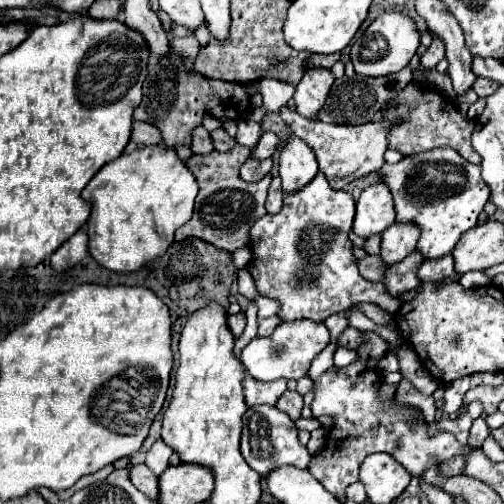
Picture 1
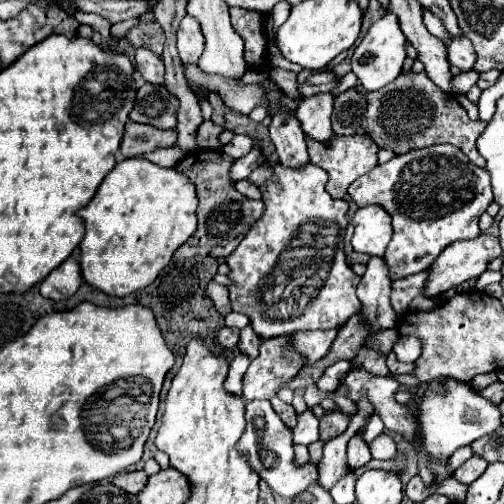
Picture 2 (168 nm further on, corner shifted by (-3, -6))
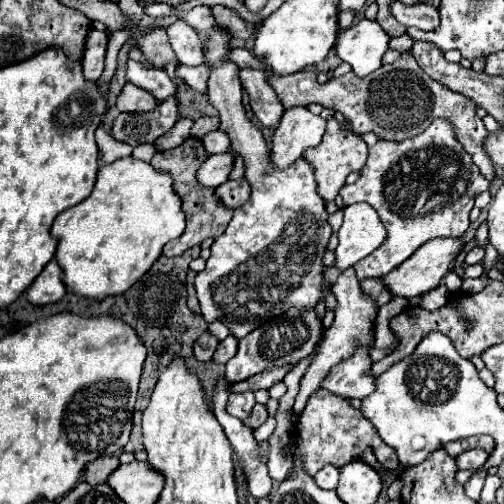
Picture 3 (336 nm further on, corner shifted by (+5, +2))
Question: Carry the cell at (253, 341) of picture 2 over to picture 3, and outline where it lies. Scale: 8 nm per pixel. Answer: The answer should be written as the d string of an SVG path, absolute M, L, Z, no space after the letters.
M228 336L228 340L222 340L218 344L218 348L216 348L214 356L212 356L212 362L214 364L226 364L234 356L236 348L238 348L238 340L234 336Z

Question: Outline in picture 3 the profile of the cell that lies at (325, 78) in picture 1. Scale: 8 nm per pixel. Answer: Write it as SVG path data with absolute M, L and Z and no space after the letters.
M304 106L286 110L270 144L270 162L284 170L292 166L306 150L320 144L326 120L314 116Z

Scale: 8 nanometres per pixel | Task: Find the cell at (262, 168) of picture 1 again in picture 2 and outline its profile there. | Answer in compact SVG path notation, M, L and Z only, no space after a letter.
M240 180L240 182L236 182L236 190L242 192L244 196L248 196L248 198L262 198L260 188L258 188L256 184L252 184L250 180Z

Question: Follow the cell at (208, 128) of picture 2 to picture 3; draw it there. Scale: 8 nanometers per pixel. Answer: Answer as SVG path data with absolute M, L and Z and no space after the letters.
M180 118L164 136L160 136L160 140L156 140L156 152L166 152L174 146L178 146L180 142L184 142L190 136L190 128L192 128L192 120L188 118Z

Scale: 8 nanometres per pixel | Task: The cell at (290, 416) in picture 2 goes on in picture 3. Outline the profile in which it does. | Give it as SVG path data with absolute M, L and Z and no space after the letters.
M256 404L256 406L254 406L254 410L252 410L252 414L244 420L244 426L248 426L248 428L258 428L260 424L264 424L264 422L266 422L266 418L268 418L266 406Z

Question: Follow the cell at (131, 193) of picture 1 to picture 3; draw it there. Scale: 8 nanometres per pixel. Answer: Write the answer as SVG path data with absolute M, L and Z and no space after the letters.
M132 156L106 164L98 170L92 194L80 204L56 216L50 234L58 240L54 254L54 260L58 264L52 260L42 270L42 274L32 282L32 286L28 288L28 302L30 304L58 302L66 294L66 288L76 296L94 300L124 294L150 270L150 266L162 254L164 244L178 238L184 232L184 226L186 226L184 212L180 208L180 198L172 192L172 178L168 178L164 172L156 172L146 162L134 160Z

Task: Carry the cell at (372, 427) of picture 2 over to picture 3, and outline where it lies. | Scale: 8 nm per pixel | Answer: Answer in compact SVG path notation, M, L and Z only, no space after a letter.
M328 466L324 470L318 470L314 474L314 480L324 490L336 490L336 484L338 484L338 468L336 466Z

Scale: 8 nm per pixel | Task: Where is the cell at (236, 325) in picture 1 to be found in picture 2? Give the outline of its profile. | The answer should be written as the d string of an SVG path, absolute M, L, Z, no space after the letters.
M222 328L222 330L218 332L218 342L220 342L224 348L228 348L228 350L236 348L238 338L240 338L240 330L238 330L238 328Z

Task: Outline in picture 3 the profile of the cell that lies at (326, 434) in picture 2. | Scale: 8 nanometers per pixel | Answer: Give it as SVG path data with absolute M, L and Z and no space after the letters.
M328 390L314 392L312 398L308 400L306 408L298 416L298 422L292 430L292 454L300 454L304 458L306 474L314 476L320 468L324 468L324 464L332 464L338 468L348 462L354 462L360 458L360 454L366 448L372 448L378 462L386 470L393 471L400 464L396 450L390 448L388 444L384 444L376 436L376 428L372 428L372 424L368 424L368 420L364 420L364 416L360 416L360 410L352 408L346 398L336 396Z

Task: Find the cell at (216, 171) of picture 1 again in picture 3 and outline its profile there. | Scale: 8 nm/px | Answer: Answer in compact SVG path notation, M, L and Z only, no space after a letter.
M188 138L180 146L172 148L170 152L160 152L160 154L156 154L150 160L150 164L152 164L154 170L168 172L172 176L172 180L174 180L172 188L180 196L182 210L186 214L186 230L184 230L184 234L164 246L164 252L162 252L164 256L180 256L188 248L198 246L204 238L218 238L224 232L224 228L228 226L228 220L234 214L230 208L224 208L220 204L220 200L216 200L216 194L214 194L212 188L200 188L200 184L196 184L194 174L196 174L196 168L200 168L200 164L204 160L206 160L204 148L202 148L202 142L198 138Z

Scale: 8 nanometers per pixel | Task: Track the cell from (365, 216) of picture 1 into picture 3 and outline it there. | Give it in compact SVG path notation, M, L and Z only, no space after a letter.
M358 202L344 208L344 224L338 230L334 268L346 270L372 254L386 238L386 228L370 204Z

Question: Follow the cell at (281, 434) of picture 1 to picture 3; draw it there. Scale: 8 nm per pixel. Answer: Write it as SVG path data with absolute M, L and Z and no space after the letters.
M242 392L242 394L230 394L228 404L226 404L226 412L238 418L248 418L248 414L254 408L254 394L252 392Z

